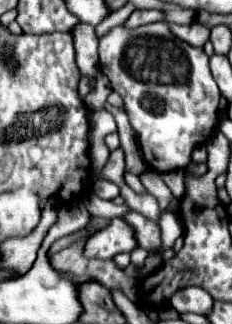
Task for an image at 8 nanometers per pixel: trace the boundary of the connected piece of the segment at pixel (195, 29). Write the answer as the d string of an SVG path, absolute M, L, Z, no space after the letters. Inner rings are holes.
M193 22L189 26L171 24L171 32L177 38L183 38L183 42L187 42L191 46L199 46L199 48L209 40L209 30L203 24L199 24L199 22Z

